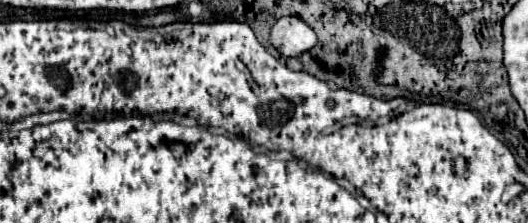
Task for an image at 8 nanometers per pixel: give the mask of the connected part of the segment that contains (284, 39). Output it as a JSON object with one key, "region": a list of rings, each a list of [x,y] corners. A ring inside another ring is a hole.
{"region":[[[281,17],[271,29],[271,43],[285,57],[299,57],[317,43],[317,35],[299,17]]]}

